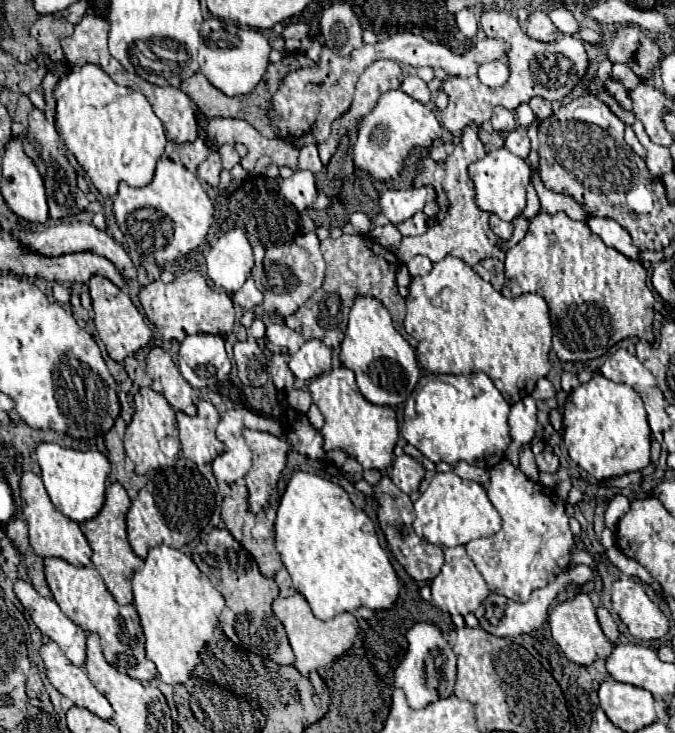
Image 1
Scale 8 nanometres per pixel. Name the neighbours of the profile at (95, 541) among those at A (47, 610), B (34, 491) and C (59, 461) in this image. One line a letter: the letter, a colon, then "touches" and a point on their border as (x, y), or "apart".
A: apart
B: touches (88, 543)
C: touches (101, 508)

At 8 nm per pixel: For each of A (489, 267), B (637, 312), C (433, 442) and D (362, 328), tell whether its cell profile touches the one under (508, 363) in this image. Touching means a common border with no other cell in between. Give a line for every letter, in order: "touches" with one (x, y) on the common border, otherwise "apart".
A: touches (485, 280)
B: touches (523, 294)
C: touches (471, 374)
D: touches (417, 362)

